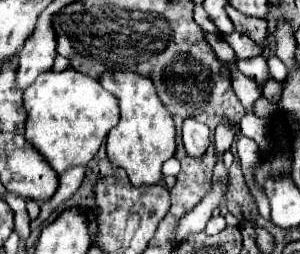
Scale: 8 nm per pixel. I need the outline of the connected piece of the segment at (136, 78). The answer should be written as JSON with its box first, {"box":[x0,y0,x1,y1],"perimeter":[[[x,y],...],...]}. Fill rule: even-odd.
{"box":[100,72,176,186],"perimeter":[[[136,72],[122,74],[104,74],[100,84],[116,96],[120,104],[120,122],[108,134],[108,158],[114,166],[120,166],[128,172],[128,178],[134,186],[156,184],[164,178],[162,164],[176,154],[176,130],[170,112],[162,106],[156,96],[154,84]]]}

